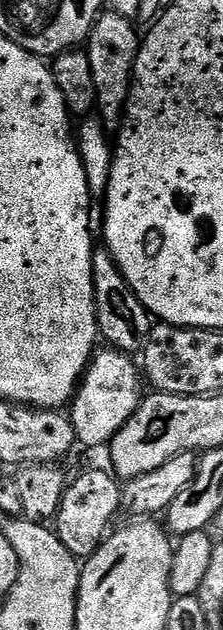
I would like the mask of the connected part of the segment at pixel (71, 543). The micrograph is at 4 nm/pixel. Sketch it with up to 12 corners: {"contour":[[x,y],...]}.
{"contour":[[85,470],[57,509],[59,540],[89,559],[121,510],[122,483]]}

